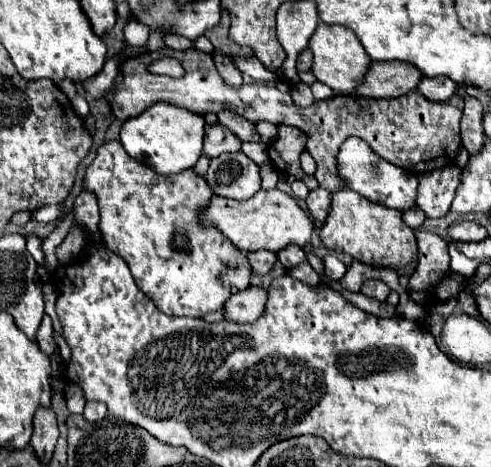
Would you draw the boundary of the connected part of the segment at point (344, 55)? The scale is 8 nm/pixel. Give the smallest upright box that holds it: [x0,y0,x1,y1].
[310,24,370,94]

